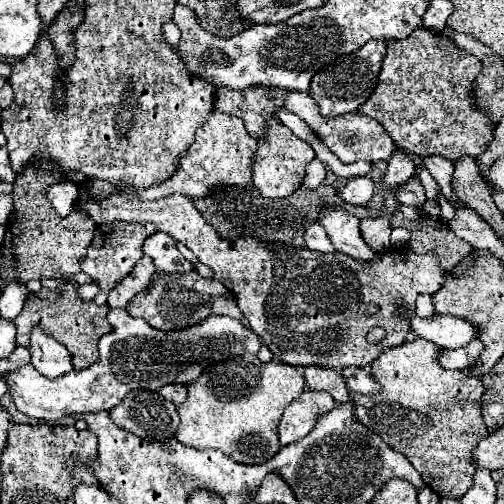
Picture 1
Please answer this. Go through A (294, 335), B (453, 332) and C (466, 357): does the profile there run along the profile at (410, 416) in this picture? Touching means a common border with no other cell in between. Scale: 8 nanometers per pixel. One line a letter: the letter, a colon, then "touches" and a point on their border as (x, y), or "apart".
A: touches (388, 348)
B: touches (432, 342)
C: touches (447, 369)

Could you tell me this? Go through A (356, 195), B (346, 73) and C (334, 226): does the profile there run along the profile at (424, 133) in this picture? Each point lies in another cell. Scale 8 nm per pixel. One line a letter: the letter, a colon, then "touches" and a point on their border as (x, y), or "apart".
A: apart
B: touches (377, 79)
C: apart

